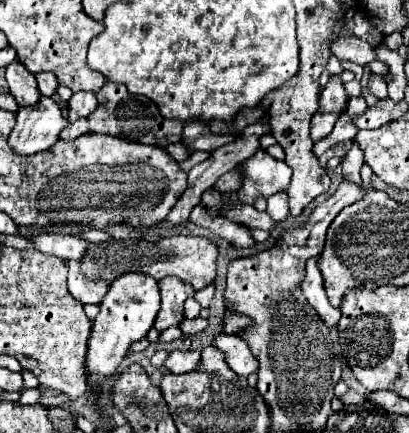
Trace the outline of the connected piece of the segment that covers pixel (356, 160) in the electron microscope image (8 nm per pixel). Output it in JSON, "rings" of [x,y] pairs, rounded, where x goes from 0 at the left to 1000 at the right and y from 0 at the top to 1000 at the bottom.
{"rings":[[[861,323],[861,342],[856,342],[856,351],[851,351],[836,388],[846,388],[846,397],[851,397],[851,388],[870,388],[870,393],[861,393],[861,397],[875,397],[875,388],[880,388],[885,379],[890,379],[890,370],[885,370],[885,346],[875,346],[875,328]]]}

